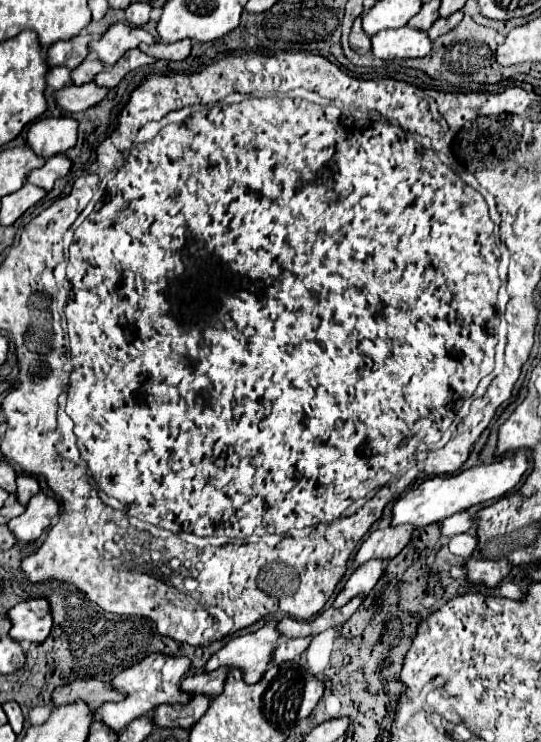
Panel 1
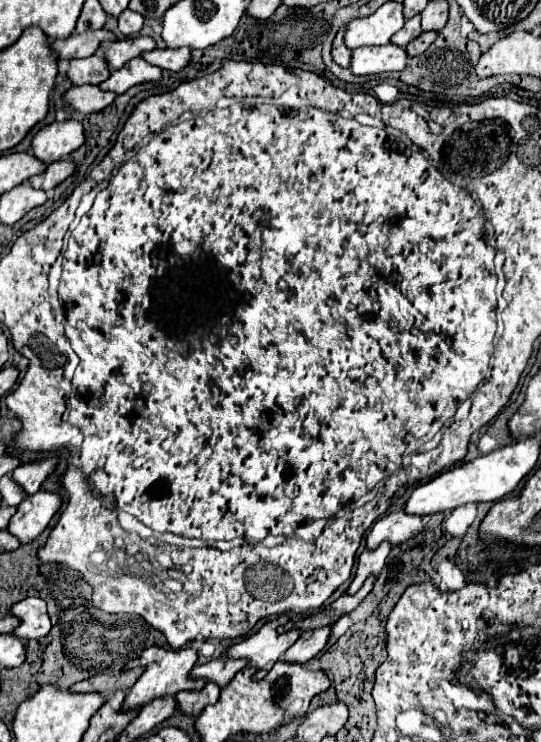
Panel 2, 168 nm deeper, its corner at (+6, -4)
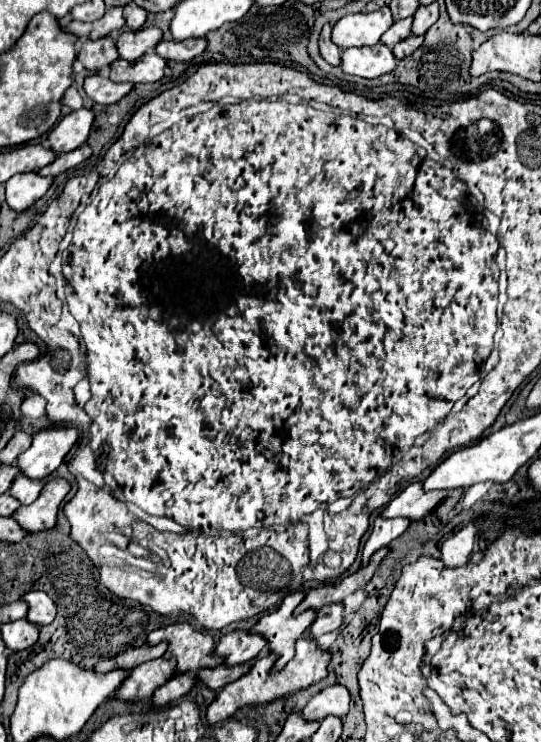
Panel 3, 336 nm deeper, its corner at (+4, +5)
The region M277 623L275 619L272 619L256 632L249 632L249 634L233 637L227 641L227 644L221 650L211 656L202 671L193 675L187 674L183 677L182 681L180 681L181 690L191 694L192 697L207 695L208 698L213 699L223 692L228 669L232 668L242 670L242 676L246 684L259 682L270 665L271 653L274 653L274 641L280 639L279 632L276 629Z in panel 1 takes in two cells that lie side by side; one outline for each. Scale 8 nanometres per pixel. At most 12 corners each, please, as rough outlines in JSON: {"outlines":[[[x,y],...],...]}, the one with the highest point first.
{"outlines":[[[274,619],[233,637],[202,671],[238,668],[263,677],[280,639]],[[228,669],[200,671],[180,681],[183,692],[213,699],[223,692]]]}

